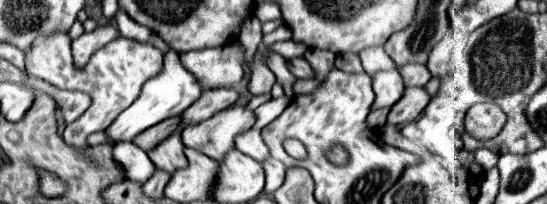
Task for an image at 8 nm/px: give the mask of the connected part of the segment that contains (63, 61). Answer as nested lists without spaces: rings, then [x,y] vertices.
[[[68,31],[42,35],[36,43],[32,43],[28,51],[24,51],[24,57],[26,57],[24,69],[28,75],[44,79],[58,89],[84,91],[86,95],[90,95],[92,105],[76,121],[68,123],[62,133],[62,139],[70,147],[74,147],[76,151],[86,151],[90,147],[88,137],[96,131],[108,129],[114,123],[114,119],[136,101],[144,81],[160,73],[164,53],[154,45],[148,45],[136,39],[118,37],[100,51],[96,51],[84,67],[76,67],[70,45],[72,45],[72,39]]]

